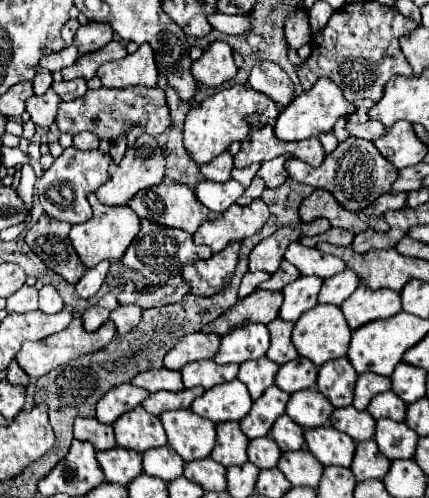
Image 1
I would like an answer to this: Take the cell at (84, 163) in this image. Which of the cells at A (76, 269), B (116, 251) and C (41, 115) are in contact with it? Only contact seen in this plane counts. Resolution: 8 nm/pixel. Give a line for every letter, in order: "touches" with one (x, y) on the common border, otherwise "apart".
A: touches (58, 219)
B: touches (90, 207)
C: apart

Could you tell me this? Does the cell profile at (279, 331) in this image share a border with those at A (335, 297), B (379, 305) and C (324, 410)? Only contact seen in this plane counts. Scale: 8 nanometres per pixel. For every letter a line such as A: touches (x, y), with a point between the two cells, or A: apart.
A: apart
B: apart
C: apart

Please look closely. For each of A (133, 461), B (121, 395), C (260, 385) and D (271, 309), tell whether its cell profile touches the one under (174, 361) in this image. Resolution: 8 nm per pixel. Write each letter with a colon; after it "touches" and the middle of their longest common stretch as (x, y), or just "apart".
A: apart
B: apart
C: apart
D: touches (211, 332)

